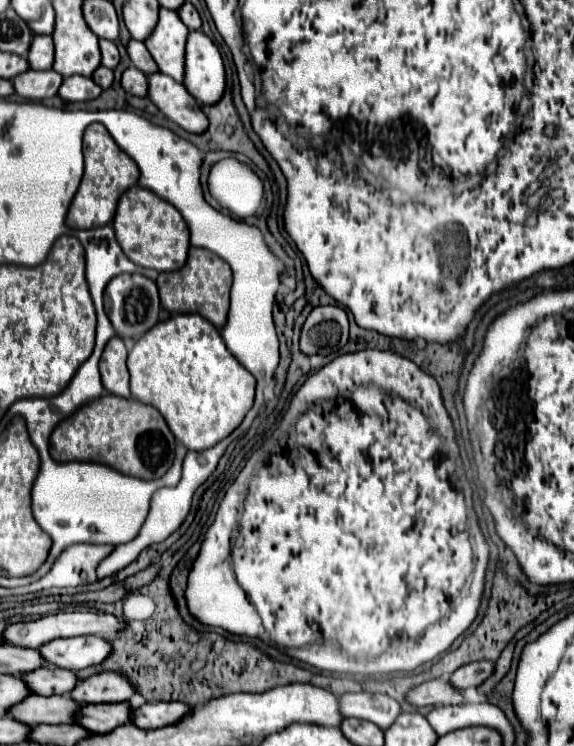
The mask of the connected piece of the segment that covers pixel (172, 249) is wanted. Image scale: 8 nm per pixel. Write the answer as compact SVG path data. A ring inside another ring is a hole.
M138 184L122 194L112 224L122 250L138 266L154 268L158 272L170 272L182 268L188 258L190 230L182 214L170 202Z

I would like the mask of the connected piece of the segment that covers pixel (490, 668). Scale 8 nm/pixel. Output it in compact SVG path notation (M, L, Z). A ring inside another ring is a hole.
M472 662L472 664L464 664L462 668L458 668L452 676L450 676L450 682L464 690L468 686L480 686L488 676L494 674L494 664L492 662Z

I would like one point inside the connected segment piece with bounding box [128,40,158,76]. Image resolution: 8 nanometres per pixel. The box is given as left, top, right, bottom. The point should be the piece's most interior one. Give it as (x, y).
(140, 57)

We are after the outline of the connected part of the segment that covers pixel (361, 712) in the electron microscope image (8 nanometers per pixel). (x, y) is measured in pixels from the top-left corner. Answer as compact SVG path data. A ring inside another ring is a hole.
M358 692L358 694L344 694L342 696L342 714L346 718L358 718L378 724L382 730L390 728L394 720L400 716L402 706L386 696L386 694L370 694L370 692Z

